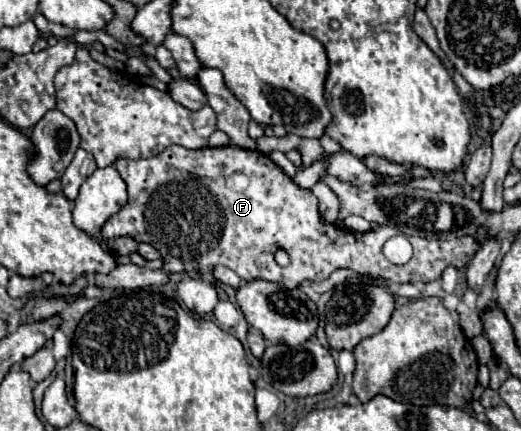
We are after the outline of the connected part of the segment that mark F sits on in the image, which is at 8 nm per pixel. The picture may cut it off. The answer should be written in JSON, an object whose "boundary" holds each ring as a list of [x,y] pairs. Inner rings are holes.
{"boundary":[[[170,145],[166,151],[162,151],[162,153],[156,155],[156,157],[136,159],[136,161],[134,161],[134,159],[118,159],[118,161],[114,163],[114,167],[118,169],[120,177],[124,179],[124,183],[126,183],[126,187],[128,187],[128,203],[126,203],[116,215],[112,215],[112,219],[108,219],[108,223],[104,223],[100,235],[102,235],[104,239],[112,239],[112,237],[132,237],[132,239],[138,241],[138,243],[148,243],[148,245],[156,247],[156,249],[160,251],[160,259],[162,259],[162,263],[164,263],[162,269],[164,269],[166,273],[192,273],[192,271],[196,271],[196,273],[204,275],[204,273],[210,273],[212,267],[216,267],[216,265],[224,265],[224,267],[230,267],[232,271],[236,271],[244,281],[250,281],[250,279],[266,279],[266,281],[276,281],[276,283],[280,283],[280,285],[284,285],[284,287],[300,287],[304,279],[310,279],[310,281],[318,281],[318,283],[320,283],[320,281],[328,279],[334,269],[350,267],[350,269],[354,269],[356,273],[360,273],[360,275],[368,273],[368,275],[372,275],[372,277],[384,277],[384,279],[388,279],[390,283],[398,285],[398,283],[418,283],[418,281],[426,283],[426,281],[434,281],[434,279],[438,279],[438,277],[442,275],[442,271],[444,271],[448,265],[458,267],[458,269],[466,267],[466,265],[472,261],[472,257],[476,255],[476,251],[478,251],[478,243],[476,243],[472,237],[468,237],[468,235],[462,237],[462,239],[450,239],[450,241],[446,241],[446,239],[428,241],[428,239],[420,239],[420,237],[408,237],[408,241],[410,241],[412,247],[414,247],[414,255],[412,255],[412,259],[410,259],[406,265],[394,265],[394,263],[390,263],[390,261],[384,257],[382,245],[384,245],[386,239],[390,239],[390,237],[396,235],[396,229],[382,225],[378,231],[352,233],[350,229],[324,223],[324,221],[320,219],[318,201],[316,201],[316,197],[312,195],[312,191],[298,187],[284,171],[280,171],[280,167],[276,167],[276,163],[272,163],[272,159],[270,159],[266,153],[242,149],[242,147],[236,147],[236,145],[204,147],[204,149],[186,149],[186,147],[180,147],[180,145]],[[276,245],[284,247],[284,249],[290,253],[290,265],[288,265],[288,267],[280,267],[280,265],[274,261],[274,249],[276,249]]]}

